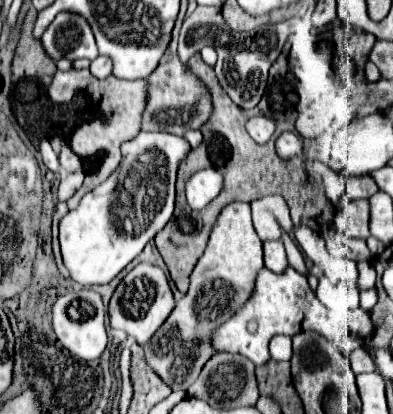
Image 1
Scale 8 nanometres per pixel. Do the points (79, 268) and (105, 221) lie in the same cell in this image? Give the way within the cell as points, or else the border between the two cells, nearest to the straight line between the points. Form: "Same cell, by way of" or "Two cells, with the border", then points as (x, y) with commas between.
Same cell, by way of (84, 245)

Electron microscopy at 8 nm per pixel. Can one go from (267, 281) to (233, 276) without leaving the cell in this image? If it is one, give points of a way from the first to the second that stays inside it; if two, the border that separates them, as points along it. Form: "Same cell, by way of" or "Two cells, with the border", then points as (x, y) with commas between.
Two cells, with the border (218, 329), (219, 325), (225, 324), (225, 321), (230, 320), (246, 304), (249, 297), (253, 294), (258, 274), (265, 267)

